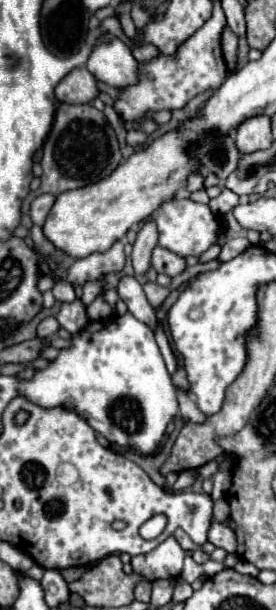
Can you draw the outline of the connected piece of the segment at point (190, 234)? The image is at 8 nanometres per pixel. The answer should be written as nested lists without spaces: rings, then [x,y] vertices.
[[[172,199],[160,205],[160,209],[152,215],[152,219],[158,225],[158,245],[182,255],[182,257],[190,257],[190,255],[202,255],[212,243],[218,241],[218,221],[214,217],[214,213],[210,211],[208,205],[196,203],[192,199]]]

